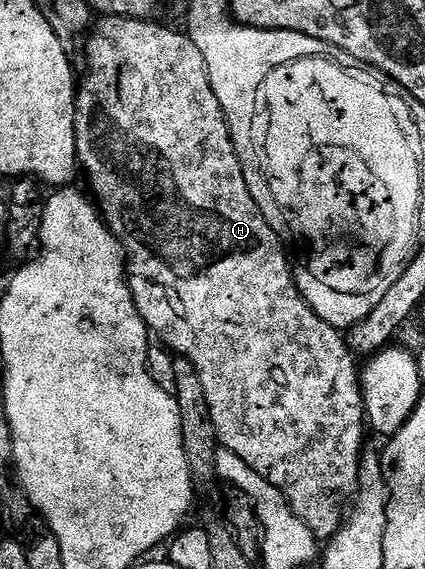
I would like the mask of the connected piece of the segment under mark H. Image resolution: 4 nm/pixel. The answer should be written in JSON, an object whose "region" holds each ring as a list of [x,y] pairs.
{"region":[[[102,16],[93,23],[85,39],[86,71],[78,86],[78,99],[75,102],[73,99],[72,102],[72,150],[76,155],[77,165],[86,169],[86,174],[90,177],[89,193],[96,199],[100,217],[124,251],[124,269],[128,275],[130,291],[140,316],[146,321],[147,331],[167,350],[179,358],[188,359],[196,368],[200,384],[204,384],[204,396],[208,400],[212,424],[218,433],[221,449],[236,452],[236,456],[240,456],[240,460],[244,460],[244,464],[248,464],[252,472],[264,476],[268,484],[280,491],[294,513],[300,516],[300,520],[304,520],[304,524],[308,524],[315,538],[329,540],[342,527],[348,510],[348,499],[356,489],[358,464],[364,449],[364,403],[360,366],[354,363],[355,355],[347,346],[339,327],[325,322],[321,313],[306,301],[305,293],[298,289],[296,273],[290,267],[285,244],[278,239],[277,232],[262,215],[263,207],[252,200],[252,192],[248,192],[246,177],[226,123],[224,108],[220,108],[220,100],[216,92],[212,92],[204,56],[186,32],[181,29],[169,30],[166,26],[157,26],[150,21],[146,18]]]}

